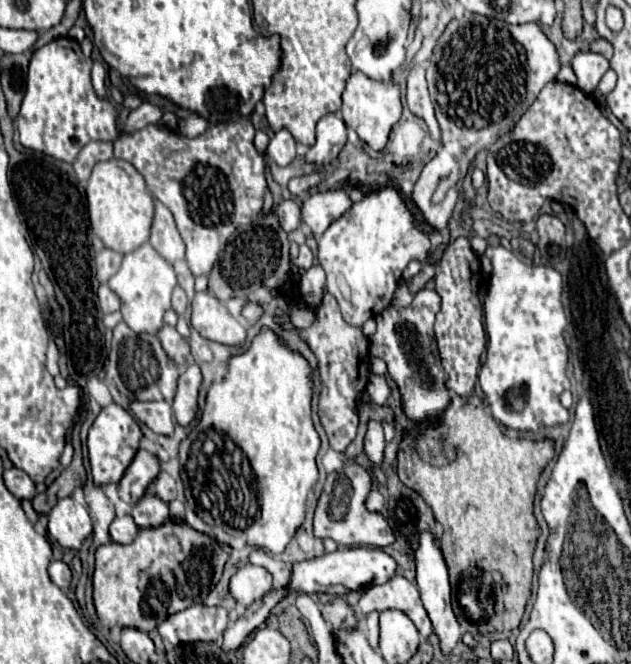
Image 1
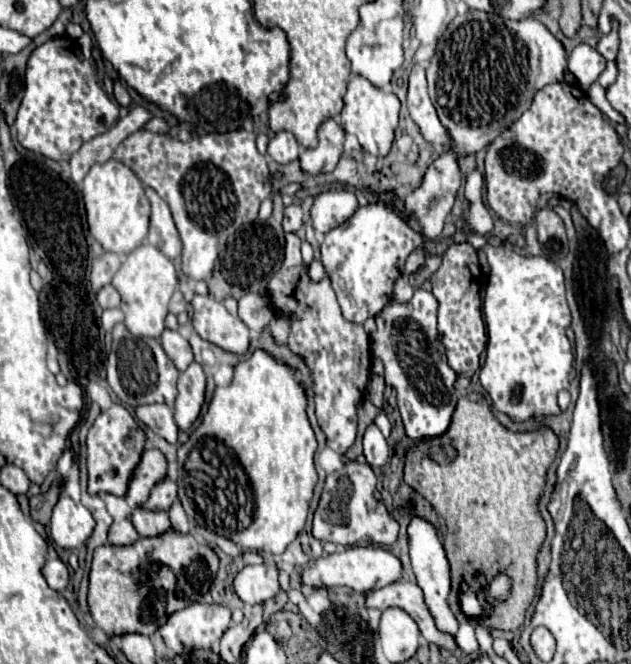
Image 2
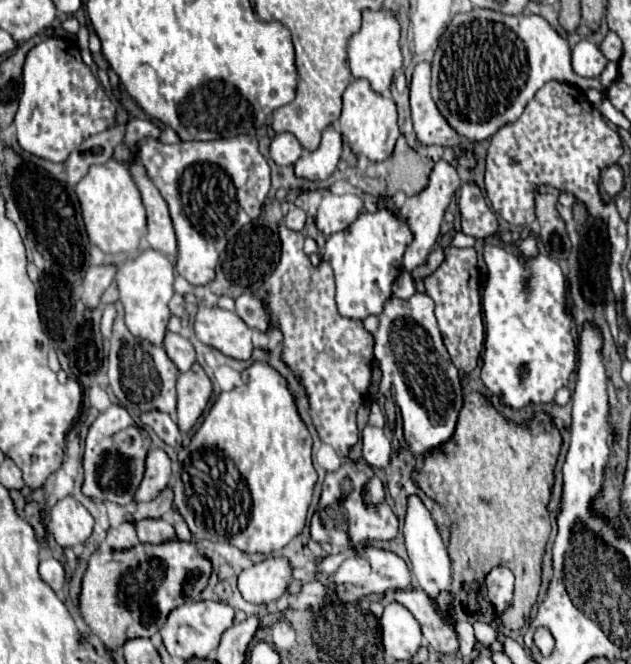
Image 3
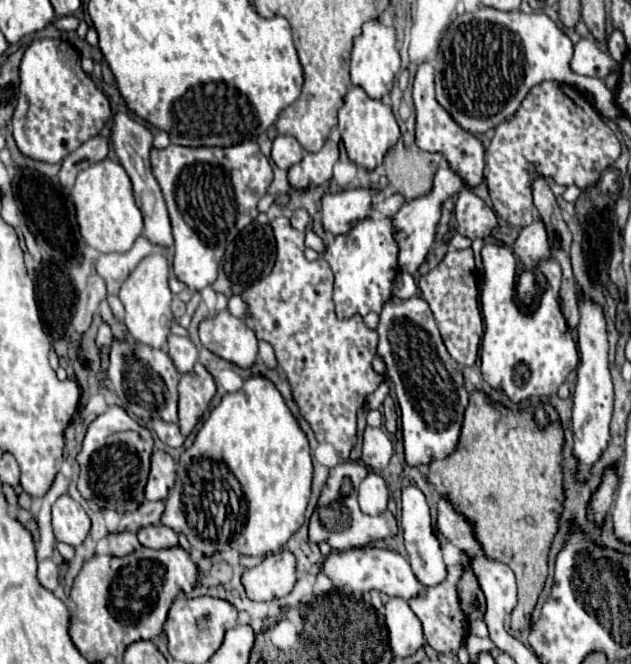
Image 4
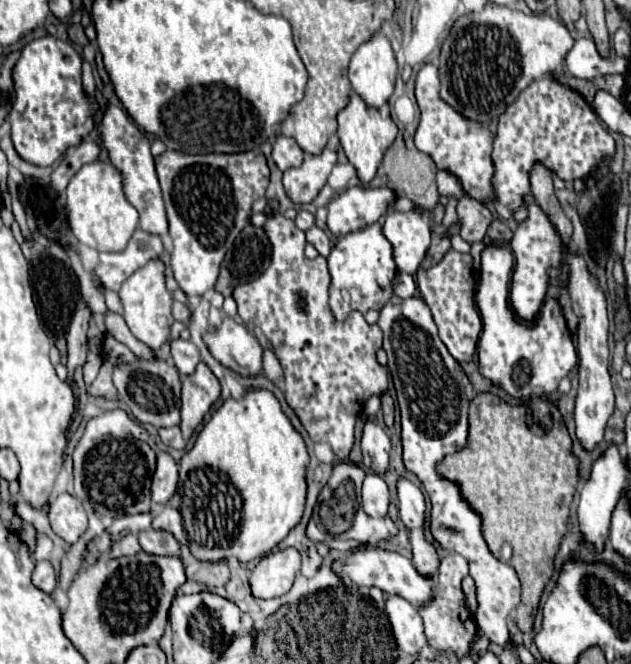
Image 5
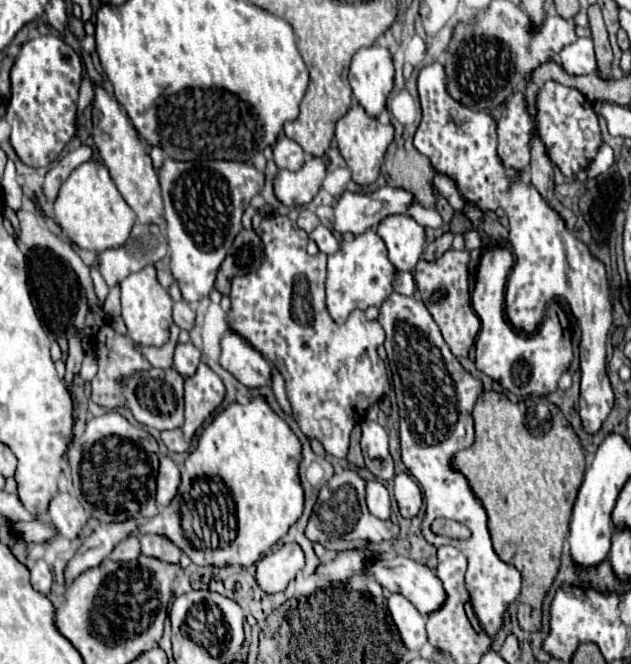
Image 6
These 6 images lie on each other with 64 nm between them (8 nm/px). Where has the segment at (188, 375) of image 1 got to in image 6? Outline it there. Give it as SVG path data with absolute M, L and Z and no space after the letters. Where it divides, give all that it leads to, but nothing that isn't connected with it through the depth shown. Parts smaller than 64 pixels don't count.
M202 362L196 374L184 382L186 420L182 424L182 432L186 442L194 438L196 430L222 404L224 396L226 396L226 388L222 378Z

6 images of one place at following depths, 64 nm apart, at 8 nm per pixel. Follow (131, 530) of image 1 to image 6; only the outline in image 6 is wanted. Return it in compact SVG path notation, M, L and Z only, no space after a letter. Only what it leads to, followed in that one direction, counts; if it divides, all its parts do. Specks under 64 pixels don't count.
M130 536L130 538L122 540L120 544L116 544L116 548L110 554L110 560L128 562L128 560L136 560L138 556L140 556L140 542L138 542L138 538Z

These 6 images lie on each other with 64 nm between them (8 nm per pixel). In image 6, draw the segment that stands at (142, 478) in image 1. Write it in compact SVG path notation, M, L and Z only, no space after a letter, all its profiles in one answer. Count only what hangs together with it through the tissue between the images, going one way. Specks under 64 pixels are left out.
M160 458L160 472L158 472L158 490L156 490L156 502L160 506L168 506L172 498L176 496L180 486L180 470L178 466L168 458Z

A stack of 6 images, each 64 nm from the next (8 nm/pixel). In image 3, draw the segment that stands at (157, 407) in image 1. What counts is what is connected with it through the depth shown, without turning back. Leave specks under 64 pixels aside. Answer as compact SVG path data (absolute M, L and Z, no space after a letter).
M158 410L144 412L144 414L142 414L142 422L144 422L146 426L150 426L150 428L158 434L158 438L160 438L162 442L166 442L168 446L174 446L174 448L176 448L176 446L182 444L180 430L178 430L176 422L174 422L168 414L158 412Z

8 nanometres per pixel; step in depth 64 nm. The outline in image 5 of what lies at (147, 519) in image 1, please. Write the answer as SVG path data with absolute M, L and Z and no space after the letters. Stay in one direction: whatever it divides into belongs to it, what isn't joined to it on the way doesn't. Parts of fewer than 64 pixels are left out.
M144 530L138 534L140 546L148 554L156 556L180 556L180 544L170 532L164 530Z

